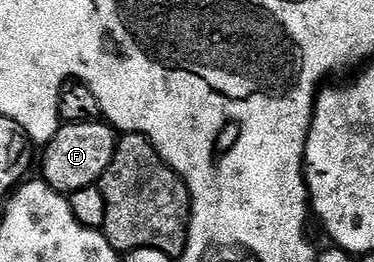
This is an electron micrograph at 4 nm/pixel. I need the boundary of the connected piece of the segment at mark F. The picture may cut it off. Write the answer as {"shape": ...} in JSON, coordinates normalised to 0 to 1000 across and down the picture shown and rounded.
{"shape":[[[211,466],[209,473],[166,469],[163,492],[136,527],[136,542],[118,553],[120,599],[107,599],[107,668],[123,702],[134,702],[150,733],[182,740],[201,725],[246,718],[267,691],[270,672],[297,634],[313,584],[318,508],[289,466]]]}

